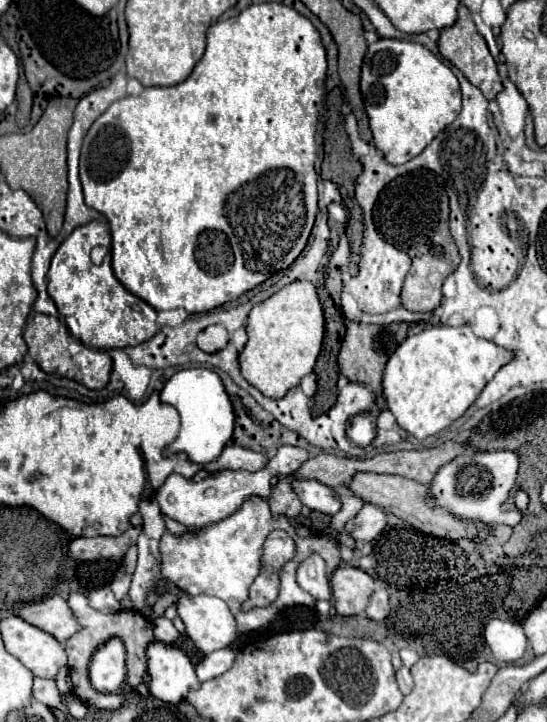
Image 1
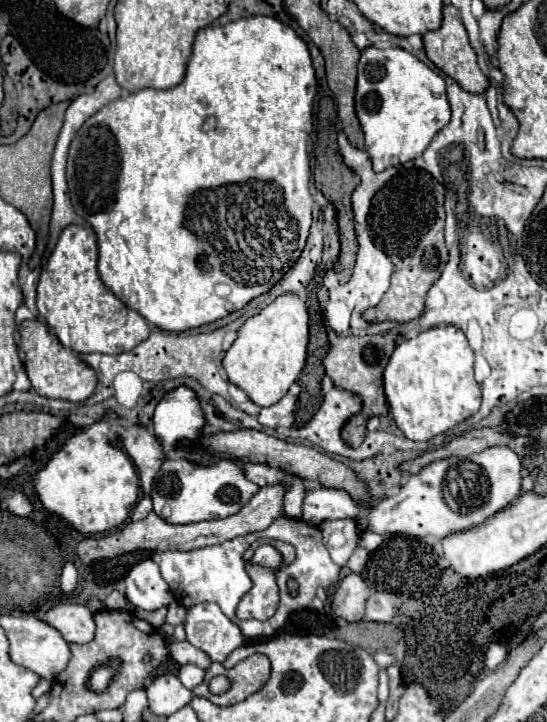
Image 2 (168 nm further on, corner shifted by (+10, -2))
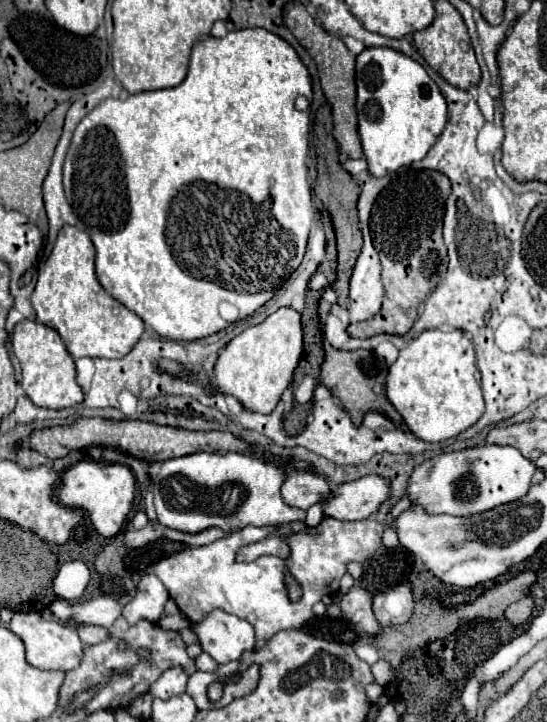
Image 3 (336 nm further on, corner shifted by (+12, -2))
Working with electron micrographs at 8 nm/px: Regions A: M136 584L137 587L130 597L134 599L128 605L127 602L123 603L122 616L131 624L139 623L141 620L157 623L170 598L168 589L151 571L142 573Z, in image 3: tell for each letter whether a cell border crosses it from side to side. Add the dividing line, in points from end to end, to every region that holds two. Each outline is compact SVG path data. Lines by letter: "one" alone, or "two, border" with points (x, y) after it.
A: one

